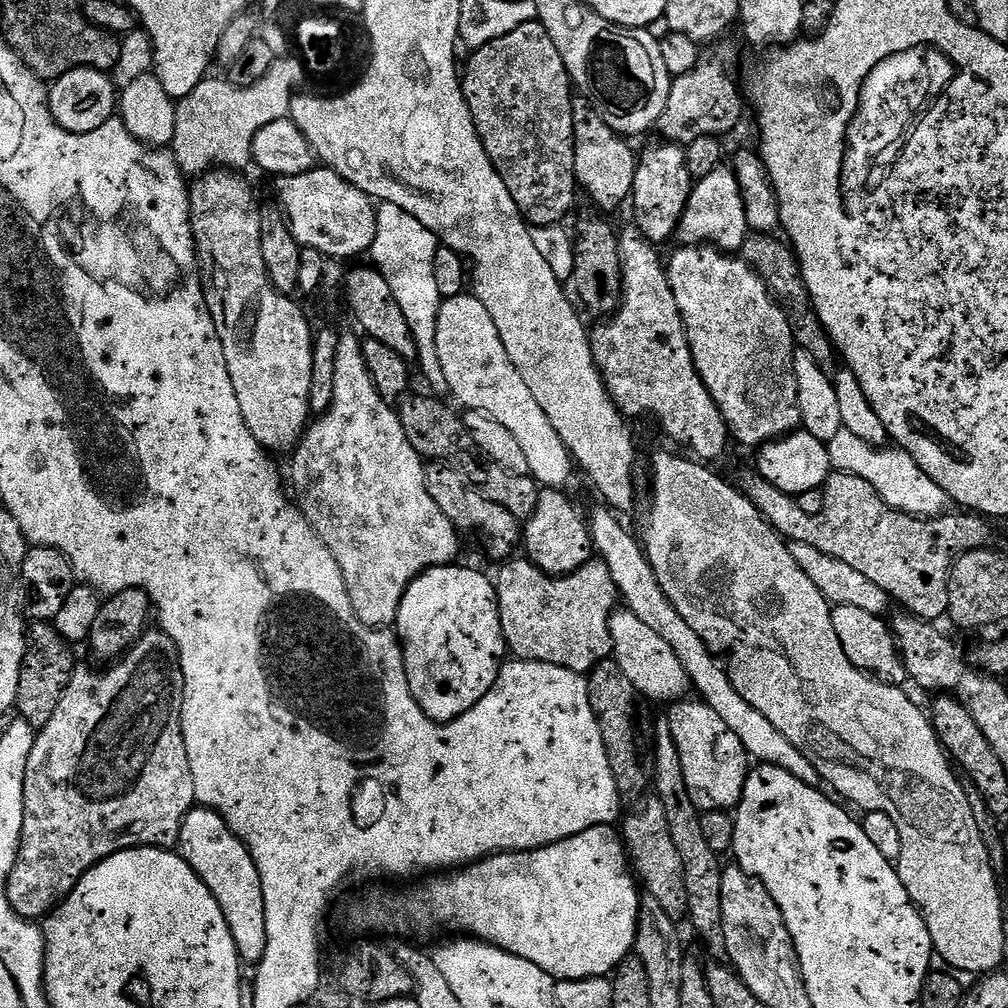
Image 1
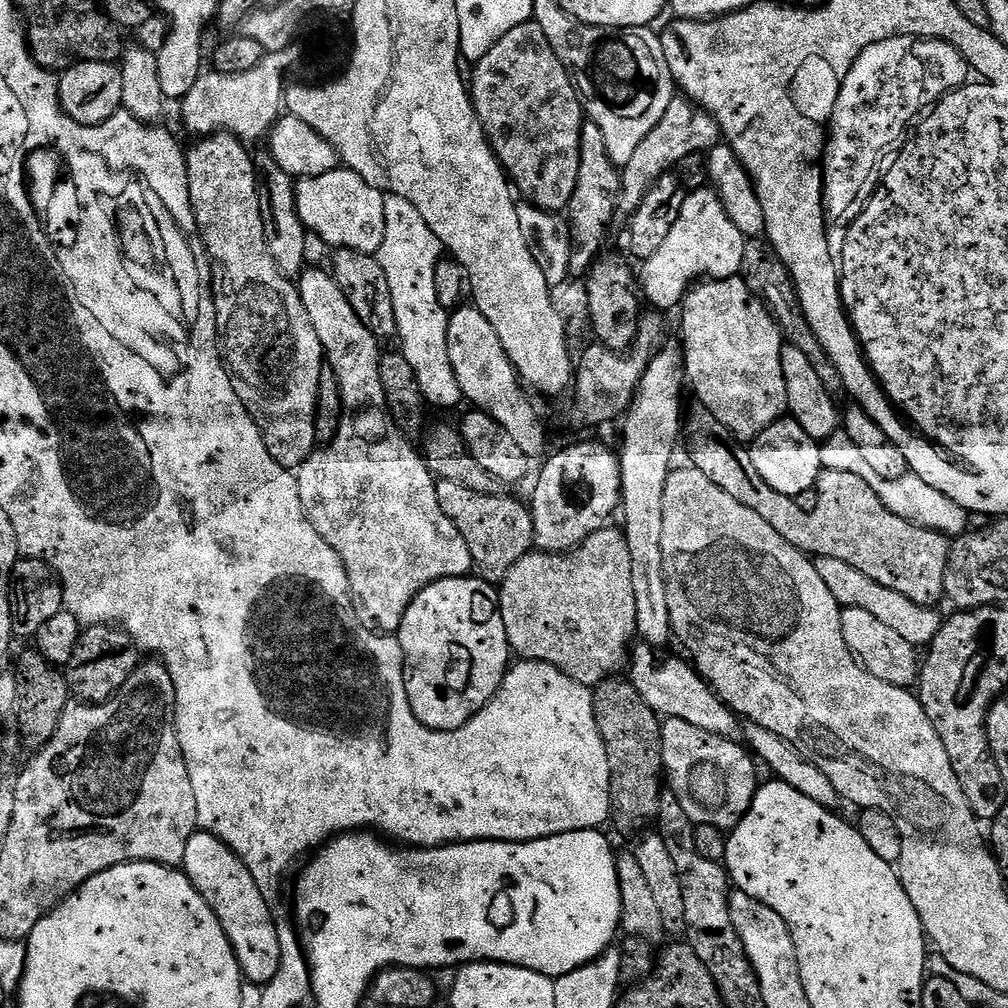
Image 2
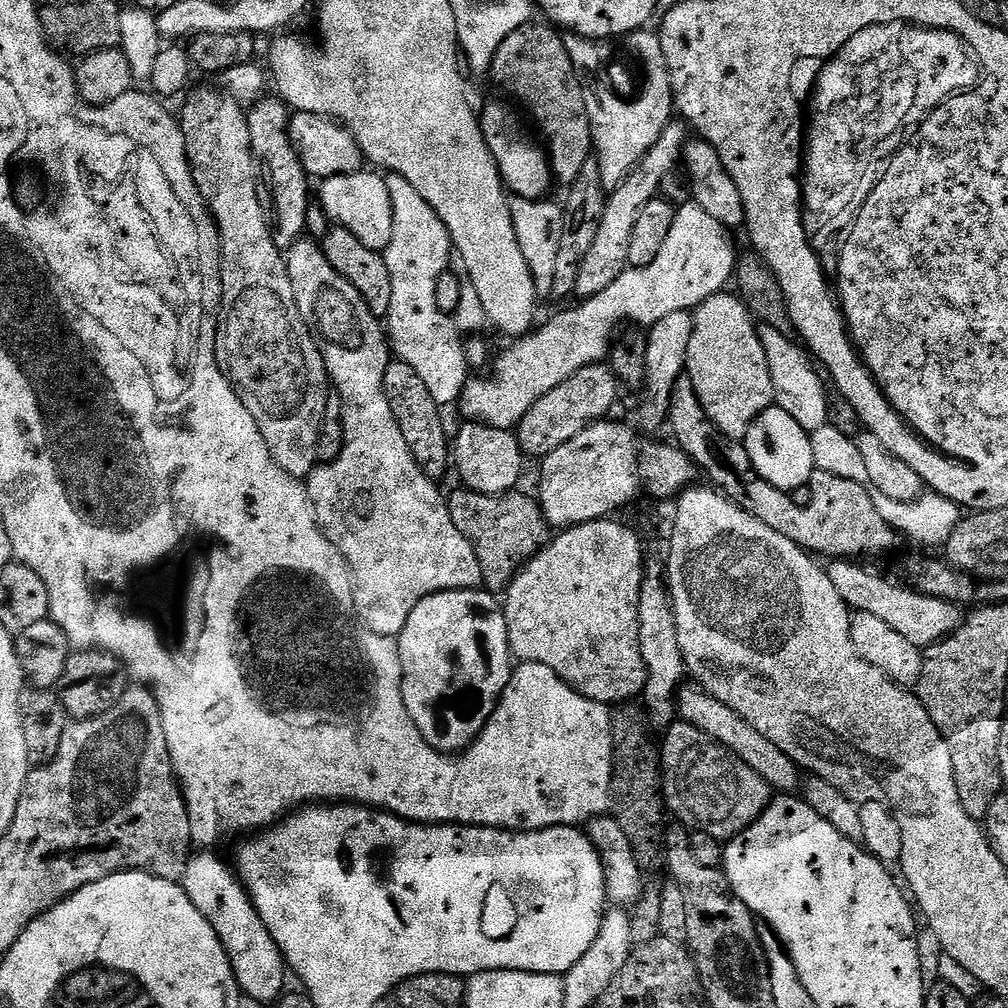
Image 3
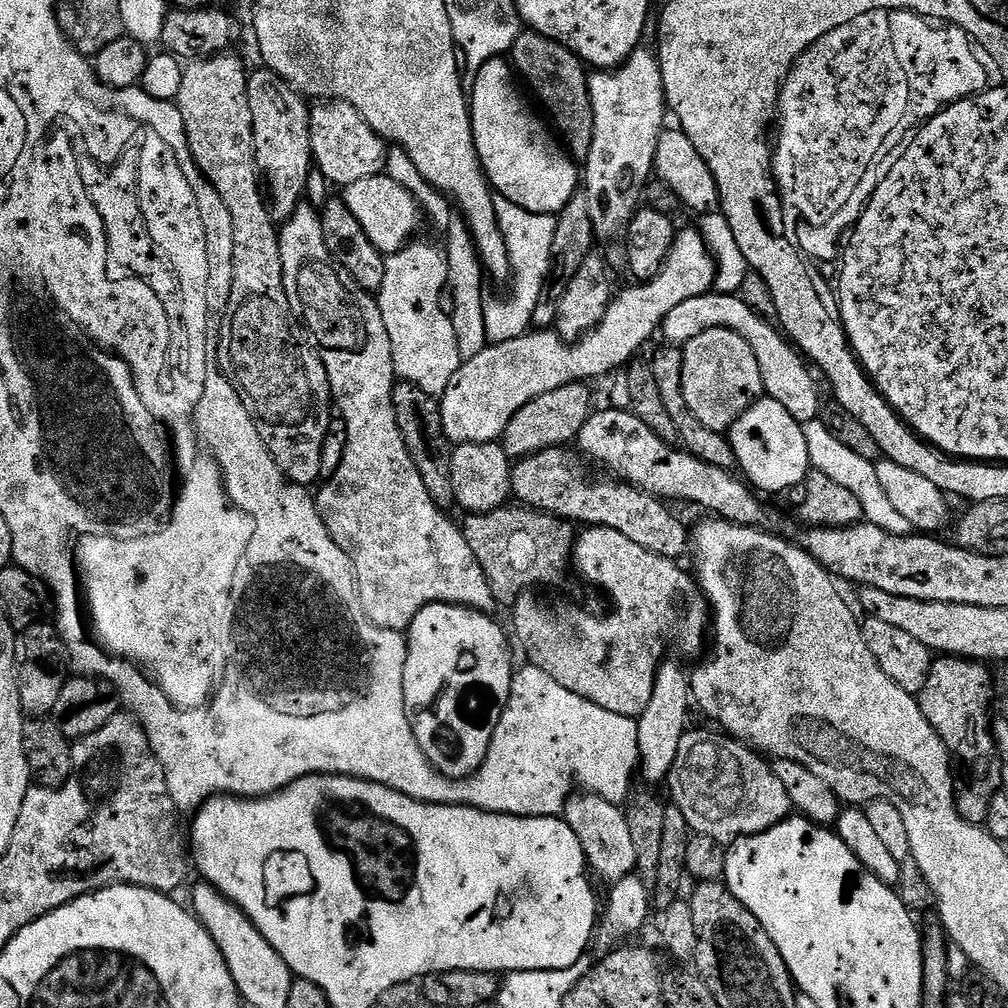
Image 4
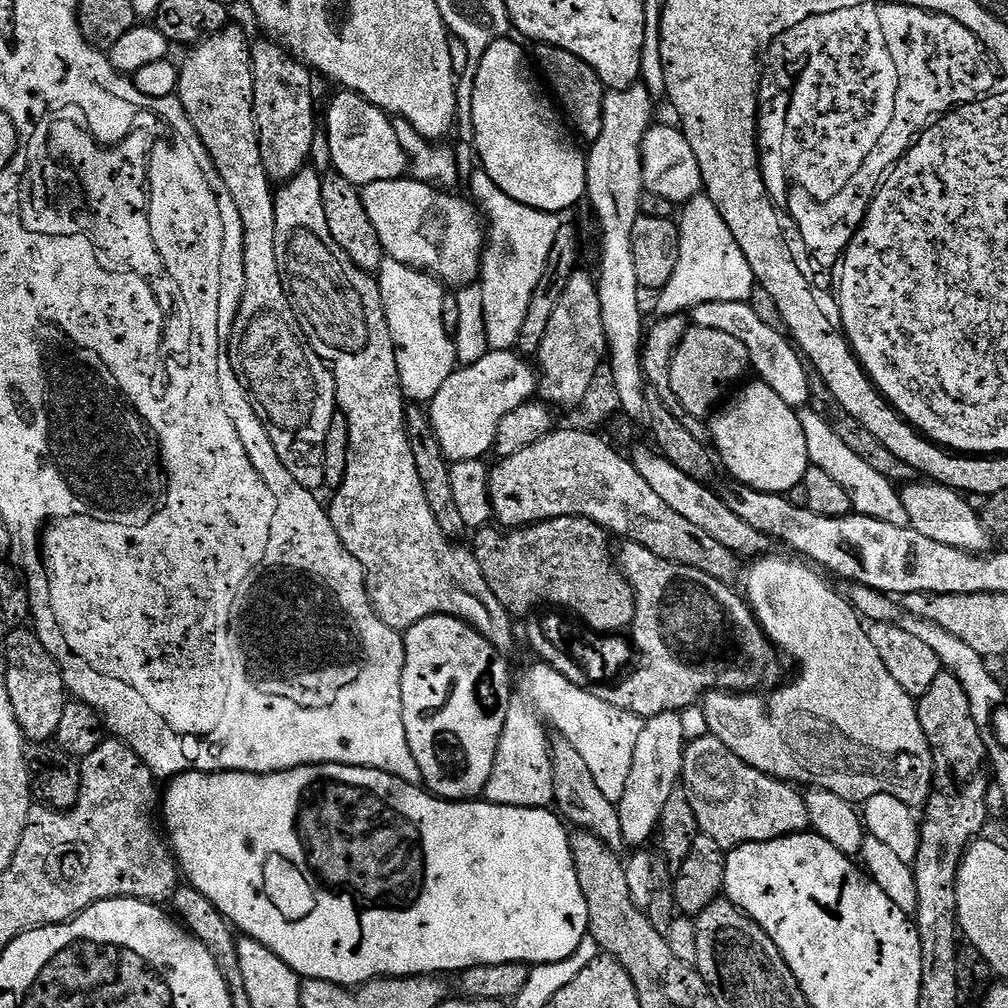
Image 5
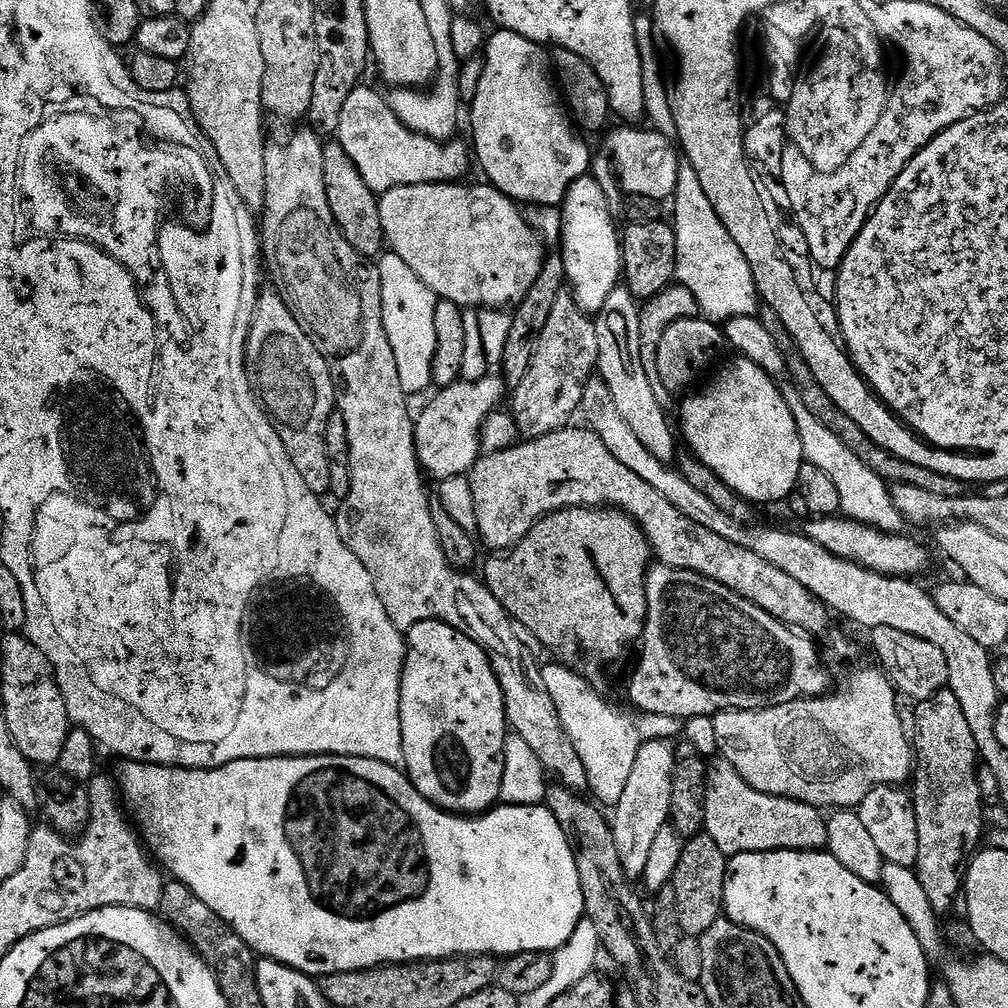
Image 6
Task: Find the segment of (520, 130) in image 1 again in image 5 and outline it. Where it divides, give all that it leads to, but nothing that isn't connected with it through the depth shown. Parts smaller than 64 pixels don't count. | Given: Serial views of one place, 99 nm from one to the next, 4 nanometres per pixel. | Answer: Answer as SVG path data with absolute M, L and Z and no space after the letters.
M541 44L535 50L537 51L535 63L538 65L539 75L542 77L547 91L554 97L559 111L566 117L571 131L581 141L596 140L598 134L602 134L602 110L606 95L605 86L600 81L598 73L589 64L582 62L582 58L578 58L578 54L570 54L570 50L562 50L558 46L549 44Z

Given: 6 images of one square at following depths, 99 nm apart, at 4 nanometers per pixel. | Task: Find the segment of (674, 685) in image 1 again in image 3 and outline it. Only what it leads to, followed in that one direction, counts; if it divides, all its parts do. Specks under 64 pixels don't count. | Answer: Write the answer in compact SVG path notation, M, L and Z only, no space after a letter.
M685 683L677 695L676 706L679 719L683 723L703 732L709 741L717 740L722 747L729 748L737 756L735 759L741 764L750 766L750 770L754 770L754 774L763 778L769 788L780 794L792 794L801 787L802 769L786 754L782 754L782 750L778 750L778 746L770 742L770 738L762 738L762 734L758 734L758 730L754 730L754 726L750 726L746 718L734 714L730 706L718 702L718 698L711 696L699 684Z

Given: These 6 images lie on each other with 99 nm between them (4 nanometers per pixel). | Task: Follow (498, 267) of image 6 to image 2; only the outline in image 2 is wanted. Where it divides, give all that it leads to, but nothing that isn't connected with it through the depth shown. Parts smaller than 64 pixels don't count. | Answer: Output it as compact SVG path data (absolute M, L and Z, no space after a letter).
M337 166L330 174L301 180L296 185L296 209L300 220L307 231L318 234L332 250L349 248L373 254L378 251L384 237L384 198L385 193L343 166Z

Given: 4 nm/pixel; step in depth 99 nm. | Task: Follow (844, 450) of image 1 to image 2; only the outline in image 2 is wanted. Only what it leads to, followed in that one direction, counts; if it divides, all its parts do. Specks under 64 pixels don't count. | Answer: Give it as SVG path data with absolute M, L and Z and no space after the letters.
M842 430L836 431L829 440L820 444L820 466L821 469L843 470L846 474L858 474L878 494L882 506L890 510L890 514L898 514L898 518L906 518L912 524L920 528L929 528L935 532L942 532L949 538L963 536L969 531L970 514L958 502L950 502L946 494L934 490L927 482L922 482L913 472L907 472L902 478L882 478L865 461L863 454L850 442L850 438Z

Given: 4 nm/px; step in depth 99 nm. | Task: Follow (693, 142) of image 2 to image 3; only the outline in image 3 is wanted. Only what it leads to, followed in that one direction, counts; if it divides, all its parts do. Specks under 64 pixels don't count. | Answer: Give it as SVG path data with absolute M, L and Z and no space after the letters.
M680 118L669 120L662 134L658 134L658 142L650 146L648 153L641 158L640 163L626 178L626 182L611 189L610 195L604 202L602 222L598 222L598 235L594 237L594 246L590 246L578 270L575 295L580 300L588 300L594 294L602 294L606 286L612 285L628 269L630 237L634 234L634 225L638 223L638 214L642 214L642 206L646 206L646 202L657 199L662 178L677 171L684 154L684 147L689 141L690 129L687 123Z

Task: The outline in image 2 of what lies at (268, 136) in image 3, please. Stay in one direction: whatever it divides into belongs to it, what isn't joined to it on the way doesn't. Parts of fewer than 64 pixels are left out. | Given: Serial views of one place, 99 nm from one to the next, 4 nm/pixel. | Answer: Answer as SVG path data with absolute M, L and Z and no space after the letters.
M261 150L255 153L256 181L260 191L260 209L262 210L262 226L266 230L266 246L270 250L270 258L282 270L282 274L289 278L299 277L305 271L304 248L306 243L306 229L300 220L296 209L297 181L278 162L274 162L272 153Z

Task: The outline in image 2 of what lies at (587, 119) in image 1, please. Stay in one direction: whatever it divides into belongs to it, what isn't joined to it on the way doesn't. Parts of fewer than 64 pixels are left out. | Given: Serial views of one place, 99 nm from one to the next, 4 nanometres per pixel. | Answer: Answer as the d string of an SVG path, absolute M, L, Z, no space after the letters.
M591 122L582 126L582 146L578 150L578 186L574 186L574 194L566 209L569 238L572 249L569 254L569 277L587 277L592 263L602 252L600 247L608 236L608 227L612 219L617 219L620 202L621 169L610 162L610 154L606 154L606 142L602 138L602 130Z

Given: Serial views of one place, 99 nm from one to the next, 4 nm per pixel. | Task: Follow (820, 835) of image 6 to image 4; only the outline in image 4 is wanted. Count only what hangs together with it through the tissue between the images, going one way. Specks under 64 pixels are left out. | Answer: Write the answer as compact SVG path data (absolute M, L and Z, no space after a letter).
M692 730L685 731L682 742L678 742L678 754L666 787L672 791L671 803L682 812L695 835L714 838L714 842L727 846L741 836L770 830L793 815L794 809L790 794L786 794L786 788L778 782L765 759L749 745L735 738L725 739L716 732L699 736Z

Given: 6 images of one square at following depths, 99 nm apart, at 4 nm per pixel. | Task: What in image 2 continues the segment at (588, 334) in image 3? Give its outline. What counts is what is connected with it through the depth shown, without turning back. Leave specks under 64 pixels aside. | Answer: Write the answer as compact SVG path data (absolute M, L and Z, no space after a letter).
M708 186L688 192L682 202L682 214L678 214L678 222L674 222L674 230L670 230L661 248L643 261L641 268L644 269L641 272L639 269L638 284L643 299L656 308L672 308L675 304L677 307L697 278L725 280L739 276L742 254L746 254L746 238L742 230L730 222L719 196Z

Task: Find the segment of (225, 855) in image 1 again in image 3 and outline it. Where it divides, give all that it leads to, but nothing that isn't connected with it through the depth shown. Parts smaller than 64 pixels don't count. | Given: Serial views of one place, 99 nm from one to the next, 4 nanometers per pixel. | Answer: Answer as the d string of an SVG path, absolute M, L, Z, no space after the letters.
M200 850L189 855L182 881L186 894L190 902L198 906L206 922L214 926L214 934L218 934L230 958L230 966L241 993L247 999L257 1000L266 1006L275 1005L285 991L284 955L278 950L270 930L266 930L266 922L262 922L248 889L236 875L233 865L229 861L227 864L222 857L215 856L212 852L215 851Z

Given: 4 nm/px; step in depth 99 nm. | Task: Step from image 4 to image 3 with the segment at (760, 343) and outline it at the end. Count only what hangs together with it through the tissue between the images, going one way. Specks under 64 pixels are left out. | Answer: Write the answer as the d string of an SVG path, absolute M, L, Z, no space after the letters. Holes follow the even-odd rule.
M692 312L669 314L668 317L662 318L662 322L653 324L647 329L646 378L642 389L645 400L644 405L640 408L641 425L639 424L645 433L646 431L656 432L660 427L665 427L670 398L674 394L674 382L678 382L678 378L685 375L686 372L693 319ZM761 327L759 333L762 346L766 350L766 358L770 362L770 374L776 391L775 403L782 410L786 410L786 414L790 414L790 418L794 418L794 422L798 422L798 426L802 426L802 430L808 433L827 424L830 392L817 365L810 359L809 353L787 331Z

